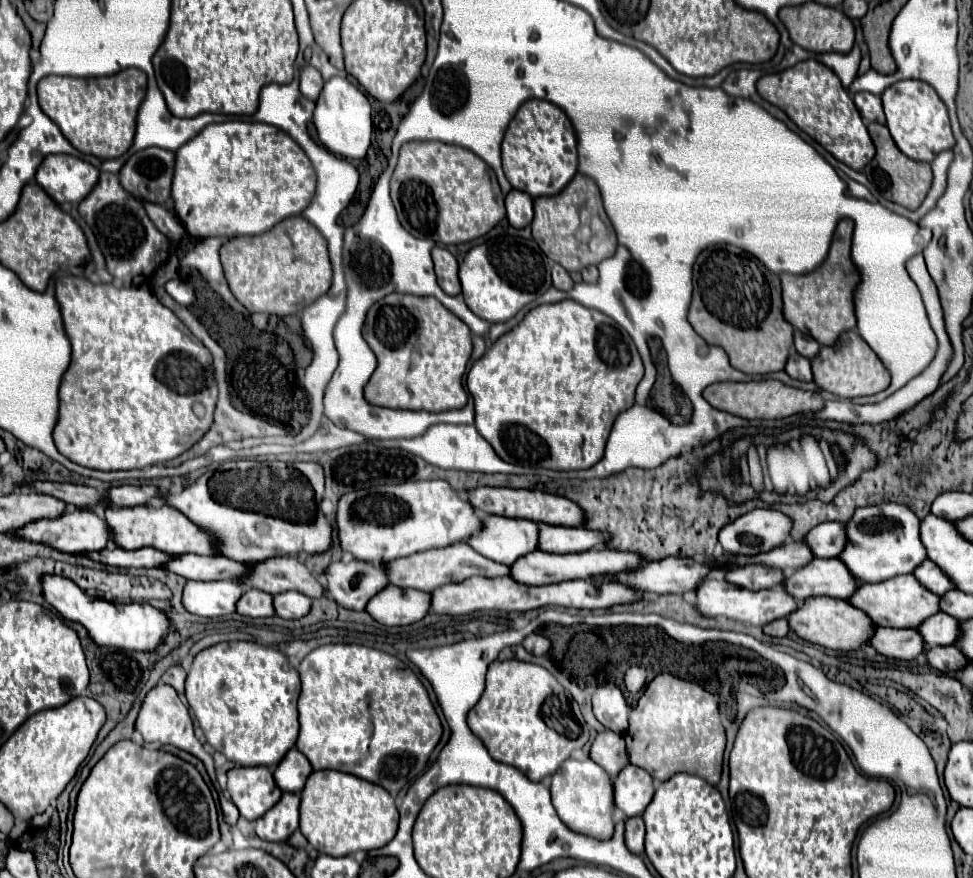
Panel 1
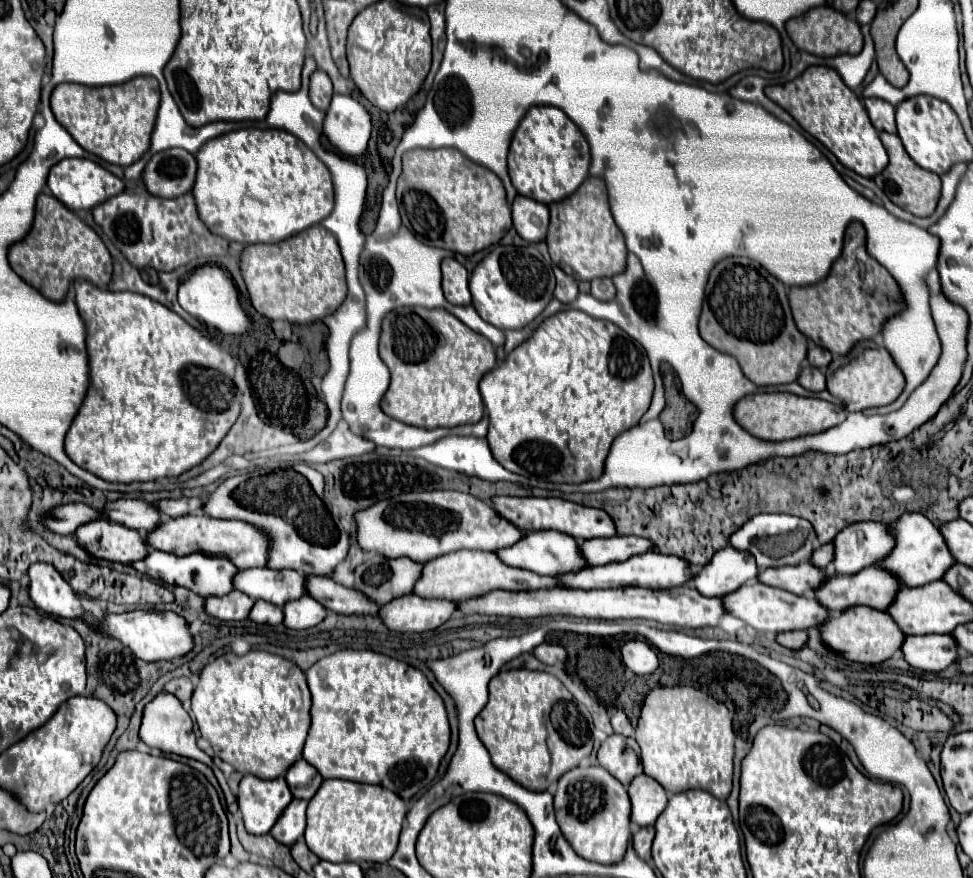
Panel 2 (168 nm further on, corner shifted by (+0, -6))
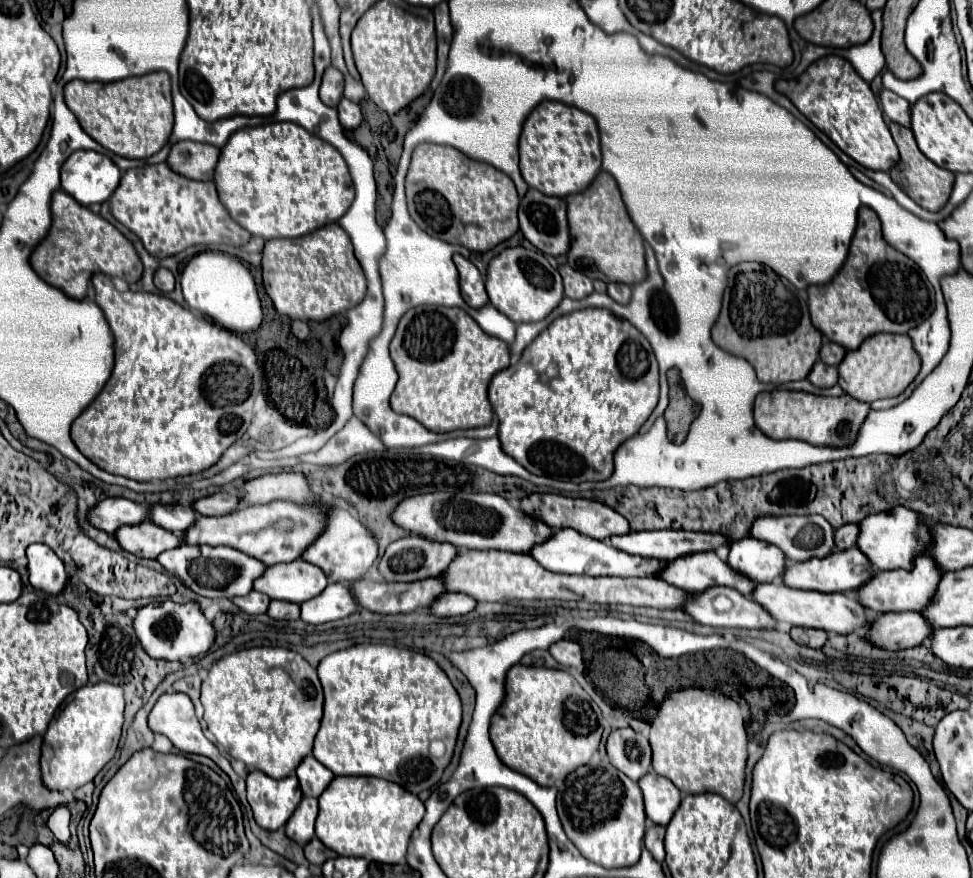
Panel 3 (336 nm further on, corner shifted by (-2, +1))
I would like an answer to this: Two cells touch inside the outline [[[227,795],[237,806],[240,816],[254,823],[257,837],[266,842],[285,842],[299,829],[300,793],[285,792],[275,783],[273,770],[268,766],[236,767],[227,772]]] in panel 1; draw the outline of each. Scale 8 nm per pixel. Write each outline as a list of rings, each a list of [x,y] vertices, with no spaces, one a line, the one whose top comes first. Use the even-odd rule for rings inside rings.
[[[231,766],[227,776],[227,795],[237,806],[240,816],[251,823],[272,809],[284,794],[268,766]]]
[[[285,792],[272,809],[257,821],[254,829],[257,837],[266,842],[285,842],[299,829],[300,793]]]

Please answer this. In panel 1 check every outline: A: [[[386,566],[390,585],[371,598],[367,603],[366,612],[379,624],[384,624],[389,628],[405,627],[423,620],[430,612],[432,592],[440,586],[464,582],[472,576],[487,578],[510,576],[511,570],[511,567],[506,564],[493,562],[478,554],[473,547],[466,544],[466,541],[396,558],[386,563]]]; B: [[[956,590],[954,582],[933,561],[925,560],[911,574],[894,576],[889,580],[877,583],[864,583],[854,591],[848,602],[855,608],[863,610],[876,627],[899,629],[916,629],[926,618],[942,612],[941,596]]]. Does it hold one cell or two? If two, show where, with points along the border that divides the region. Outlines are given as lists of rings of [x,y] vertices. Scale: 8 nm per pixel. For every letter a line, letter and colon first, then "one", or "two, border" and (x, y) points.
A: two, border (390, 585), (394, 584), (401, 588), (421, 589), (431, 593)
B: two, border (912, 572), (923, 585), (940, 596)

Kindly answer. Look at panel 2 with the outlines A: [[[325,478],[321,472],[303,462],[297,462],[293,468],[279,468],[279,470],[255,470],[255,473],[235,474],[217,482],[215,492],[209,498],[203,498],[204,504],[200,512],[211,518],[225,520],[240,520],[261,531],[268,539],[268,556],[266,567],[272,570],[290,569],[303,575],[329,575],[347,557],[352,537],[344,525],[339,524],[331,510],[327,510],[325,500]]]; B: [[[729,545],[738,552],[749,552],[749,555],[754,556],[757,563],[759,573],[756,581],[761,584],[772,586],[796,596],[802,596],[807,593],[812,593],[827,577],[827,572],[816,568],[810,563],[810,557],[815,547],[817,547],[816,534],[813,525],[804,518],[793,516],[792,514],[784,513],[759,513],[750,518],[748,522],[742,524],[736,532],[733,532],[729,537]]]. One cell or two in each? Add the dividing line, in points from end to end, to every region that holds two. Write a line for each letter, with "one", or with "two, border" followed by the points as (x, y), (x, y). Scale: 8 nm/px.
A: one
B: two, border (809, 561), (767, 567), (759, 571)

